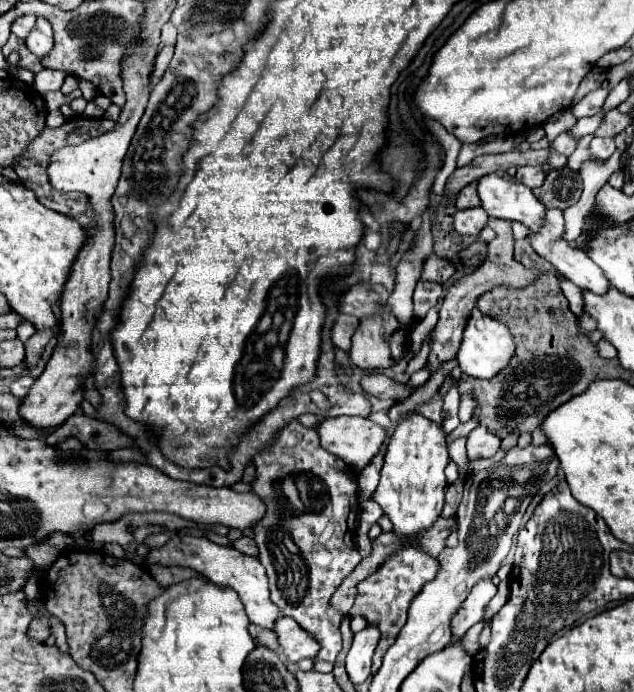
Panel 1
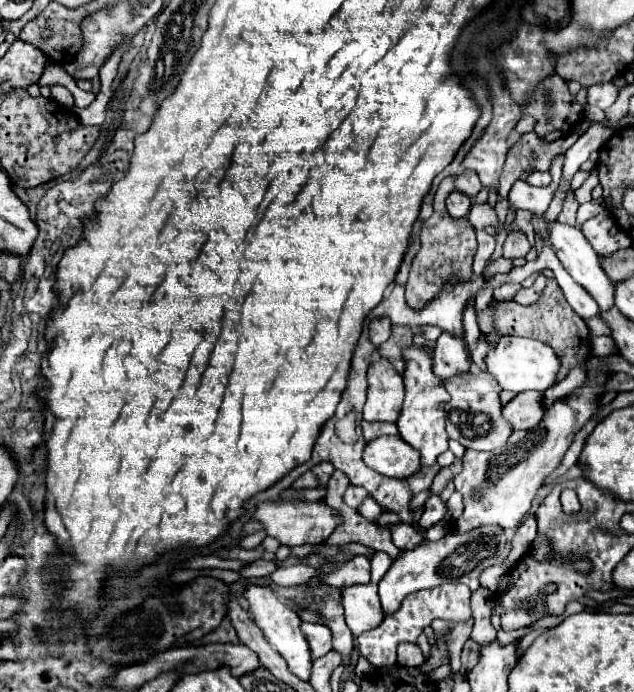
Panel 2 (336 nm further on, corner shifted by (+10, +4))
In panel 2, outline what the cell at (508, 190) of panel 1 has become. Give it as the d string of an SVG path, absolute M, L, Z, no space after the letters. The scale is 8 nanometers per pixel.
M536 214L532 216L532 222L534 222L534 228L536 228L536 232L538 232L540 236L548 236L548 240L552 242L552 246L554 246L554 250L556 250L560 262L562 262L562 266L564 266L564 268L570 272L570 276L596 300L600 312L608 312L610 308L614 308L614 286L616 286L616 282L612 282L612 280L606 276L606 272L604 272L604 268L602 268L602 264L600 264L598 254L596 254L594 248L588 244L588 240L586 240L584 234L580 232L580 228L554 222L554 224L550 226L550 230L546 230L544 218L542 218L542 216L536 216Z

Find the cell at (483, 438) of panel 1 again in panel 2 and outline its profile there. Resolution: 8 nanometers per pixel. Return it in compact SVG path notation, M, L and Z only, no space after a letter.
M520 392L504 406L504 418L512 422L514 430L528 430L536 426L546 414L542 392Z

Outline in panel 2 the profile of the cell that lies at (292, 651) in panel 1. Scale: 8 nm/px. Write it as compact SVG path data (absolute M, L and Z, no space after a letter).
M302 622L302 632L310 644L312 656L320 658L332 650L332 632L330 628L322 624L312 624L312 622Z

